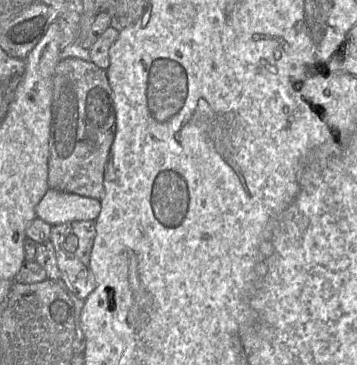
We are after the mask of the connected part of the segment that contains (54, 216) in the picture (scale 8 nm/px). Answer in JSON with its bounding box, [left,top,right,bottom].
[35,188,101,226]

